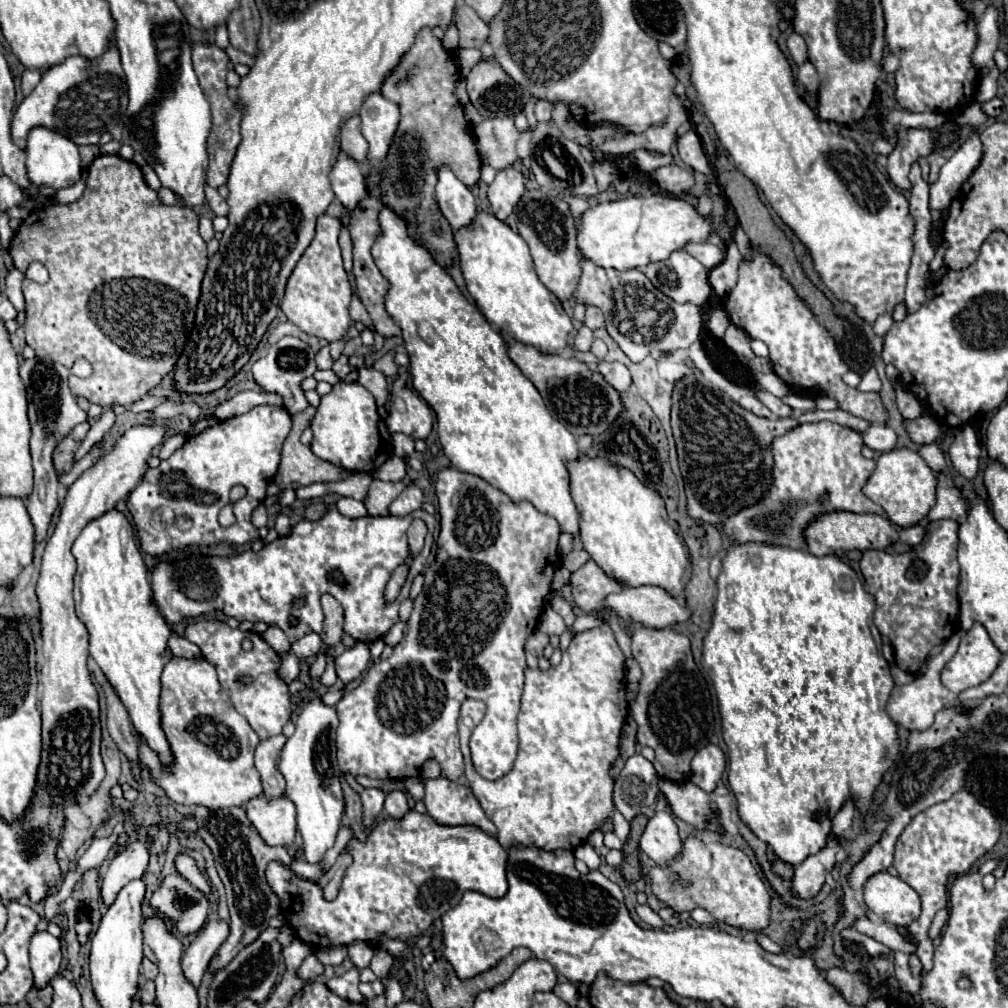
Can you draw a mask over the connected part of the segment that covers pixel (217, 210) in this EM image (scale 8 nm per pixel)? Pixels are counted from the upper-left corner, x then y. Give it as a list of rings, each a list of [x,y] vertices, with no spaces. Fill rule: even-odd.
[[[206,186],[206,200],[208,200],[208,206],[212,208],[212,212],[214,212],[216,216],[228,216],[228,204],[226,204],[226,200],[218,194],[216,188]]]

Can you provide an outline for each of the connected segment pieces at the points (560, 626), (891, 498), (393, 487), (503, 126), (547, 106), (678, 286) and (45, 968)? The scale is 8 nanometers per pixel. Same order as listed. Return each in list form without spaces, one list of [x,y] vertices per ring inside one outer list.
[[[546,608],[546,610],[542,612],[542,616],[540,616],[538,630],[542,630],[542,632],[548,634],[548,636],[552,636],[552,634],[558,634],[558,636],[560,636],[560,634],[566,630],[566,624],[564,624],[564,620],[562,620],[552,608]]]
[[[894,448],[890,452],[884,452],[876,460],[876,470],[864,486],[864,494],[886,510],[886,516],[892,524],[906,528],[926,518],[926,514],[936,502],[936,484],[938,480],[934,472],[928,468],[928,464],[920,458],[918,452],[910,448]]]
[[[374,478],[370,488],[368,488],[368,494],[364,498],[364,506],[366,506],[368,514],[370,516],[386,516],[386,514],[390,514],[388,506],[392,504],[392,500],[404,488],[406,488],[404,482],[384,482],[384,480]]]
[[[488,118],[474,126],[474,138],[480,156],[494,170],[504,170],[514,166],[518,160],[516,140],[520,132],[514,126],[514,120],[508,118]]]
[[[536,100],[536,104],[534,104],[534,114],[536,114],[536,120],[538,120],[538,122],[550,120],[550,116],[552,116],[552,104],[546,102],[546,100]]]
[[[686,250],[674,252],[668,260],[648,264],[646,276],[660,292],[680,304],[692,302],[702,306],[712,294],[708,270]]]
[[[36,932],[30,942],[30,964],[34,972],[34,986],[42,990],[58,974],[62,962],[60,940],[48,932]]]

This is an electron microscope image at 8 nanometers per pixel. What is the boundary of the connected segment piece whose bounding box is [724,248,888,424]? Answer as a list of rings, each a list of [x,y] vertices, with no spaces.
[[[754,248],[750,262],[740,264],[738,284],[726,298],[724,308],[730,312],[732,322],[738,328],[746,330],[750,338],[762,340],[770,348],[770,360],[772,360],[774,372],[786,384],[810,388],[810,390],[812,388],[822,390],[830,398],[836,398],[842,410],[874,424],[886,422],[888,414],[882,406],[880,394],[858,392],[856,388],[848,388],[842,382],[842,376],[848,372],[848,366],[840,358],[834,340],[816,322],[814,314],[796,296],[794,288],[782,278],[780,268],[774,266],[766,256],[762,256],[758,248]]]

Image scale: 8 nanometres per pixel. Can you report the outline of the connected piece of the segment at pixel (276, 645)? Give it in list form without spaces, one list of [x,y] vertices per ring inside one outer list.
[[[270,626],[270,628],[262,634],[262,638],[264,638],[276,652],[288,652],[288,650],[290,650],[290,640],[288,640],[288,636],[286,636],[280,628],[276,628],[276,626]]]

